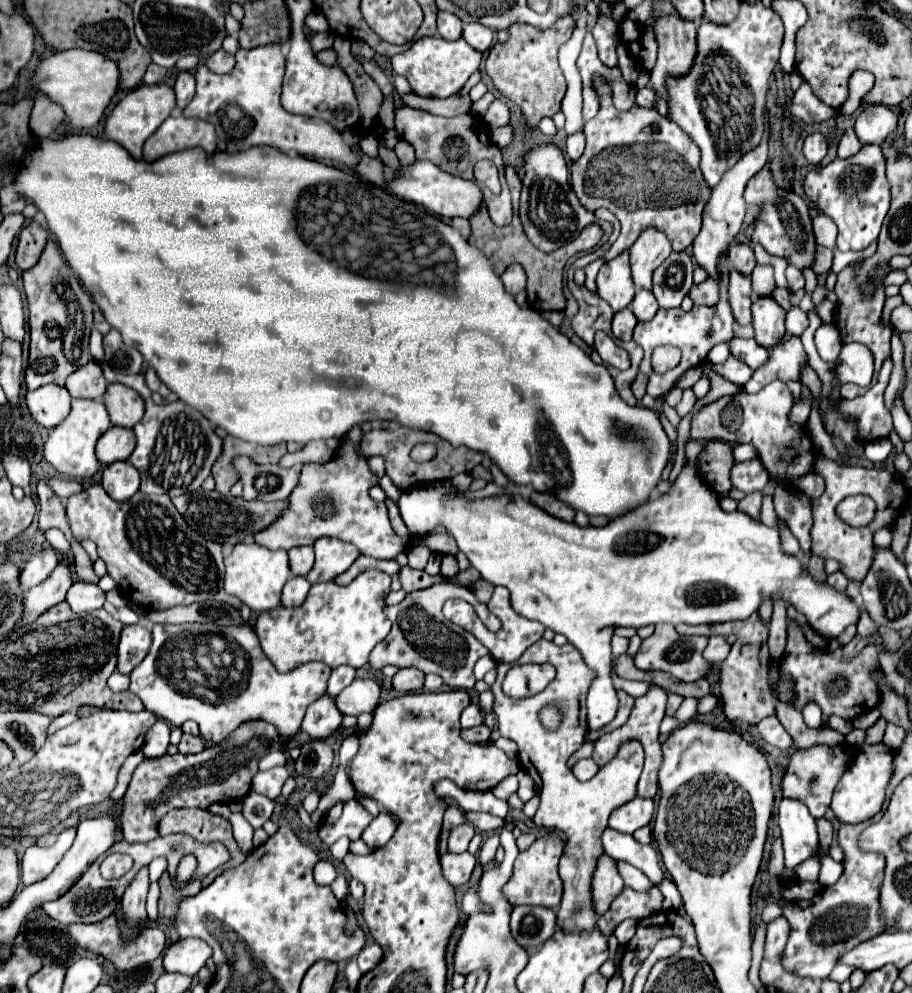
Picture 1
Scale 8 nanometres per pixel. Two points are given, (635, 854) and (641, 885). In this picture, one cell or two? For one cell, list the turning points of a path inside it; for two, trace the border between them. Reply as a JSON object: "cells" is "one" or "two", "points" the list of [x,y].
{"cells":"two","points":[[617,861],[625,861],[639,868],[640,871],[643,871],[648,876],[648,879],[651,880],[651,882],[654,884],[654,887]]}

